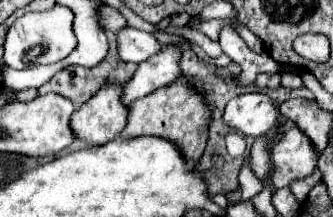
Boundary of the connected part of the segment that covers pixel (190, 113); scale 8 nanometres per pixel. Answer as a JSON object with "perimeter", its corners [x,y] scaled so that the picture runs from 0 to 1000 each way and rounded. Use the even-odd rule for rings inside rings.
{"perimeter":[[[553,355],[523,373],[517,392],[474,410],[468,429],[450,429],[426,447],[420,465],[402,465],[384,484],[384,567],[366,604],[372,641],[456,622],[456,631],[492,631],[535,668],[547,724],[559,742],[589,751],[601,714],[613,705],[613,668],[625,650],[625,567],[631,567],[631,502],[607,465],[607,447],[559,382]]]}

